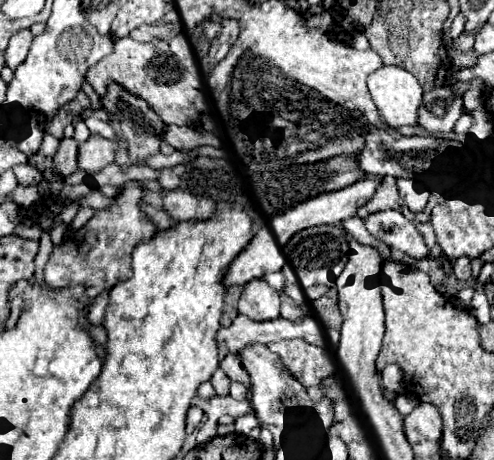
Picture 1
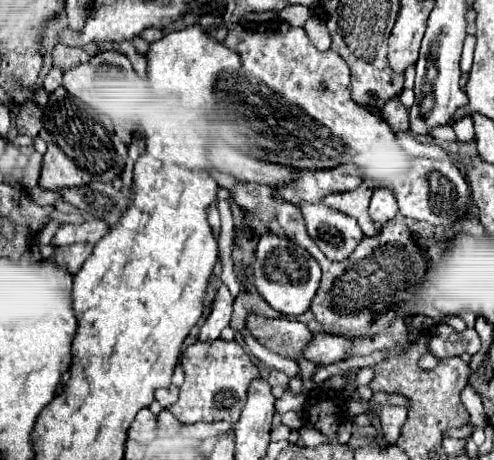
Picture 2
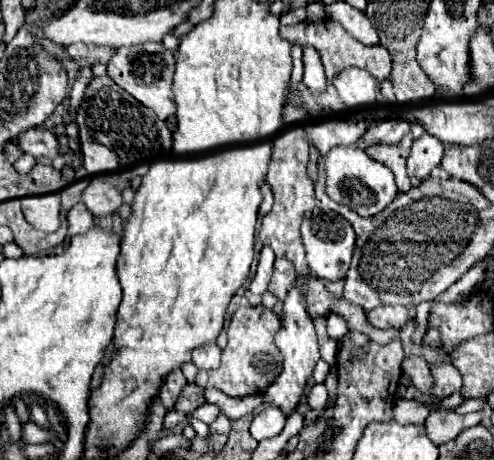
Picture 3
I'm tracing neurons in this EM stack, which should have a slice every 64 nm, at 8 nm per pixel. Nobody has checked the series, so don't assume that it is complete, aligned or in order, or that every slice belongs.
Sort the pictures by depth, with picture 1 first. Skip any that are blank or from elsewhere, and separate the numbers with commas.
1, 2, 3

